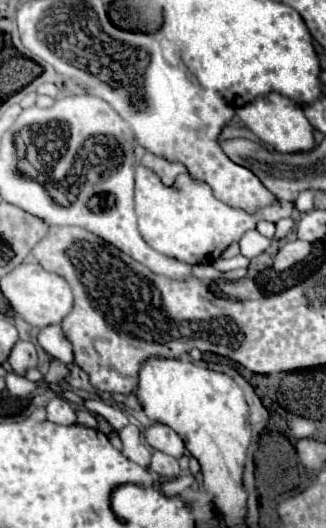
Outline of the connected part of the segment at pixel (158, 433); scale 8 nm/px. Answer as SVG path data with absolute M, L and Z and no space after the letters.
M156 423L146 429L146 441L150 447L154 447L166 455L172 455L176 459L180 459L186 451L182 437L174 429L170 429L168 425L162 425L162 423Z

